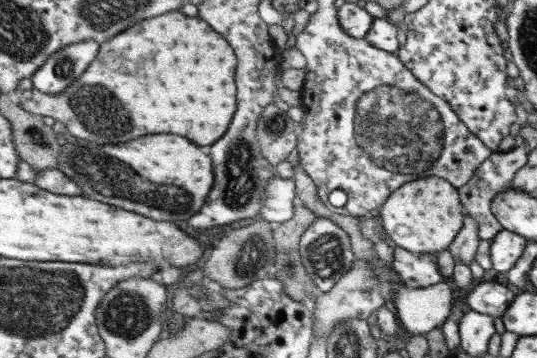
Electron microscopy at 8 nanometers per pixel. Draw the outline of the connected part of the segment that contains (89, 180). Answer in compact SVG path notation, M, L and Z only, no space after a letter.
M174 134L142 136L142 140L130 140L126 144L98 144L68 138L60 161L61 171L92 200L140 212L154 220L190 220L206 204L216 184L212 158L192 140Z

